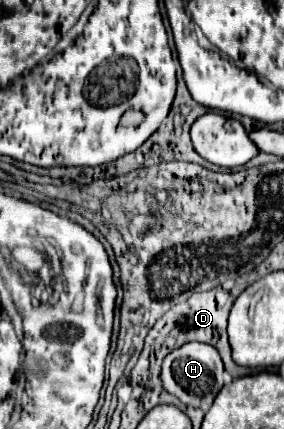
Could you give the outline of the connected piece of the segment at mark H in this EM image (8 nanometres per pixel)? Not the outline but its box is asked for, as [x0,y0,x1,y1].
[162,342,224,410]

